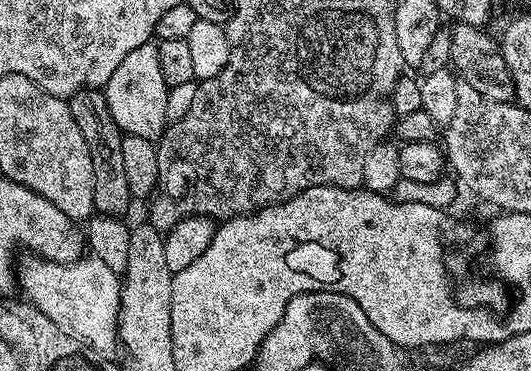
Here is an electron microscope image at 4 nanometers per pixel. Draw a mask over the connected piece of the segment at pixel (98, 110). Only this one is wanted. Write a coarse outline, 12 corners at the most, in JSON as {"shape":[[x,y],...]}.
{"shape":[[104,90],[67,98],[90,147],[94,210],[123,218],[134,204],[125,134]]}

